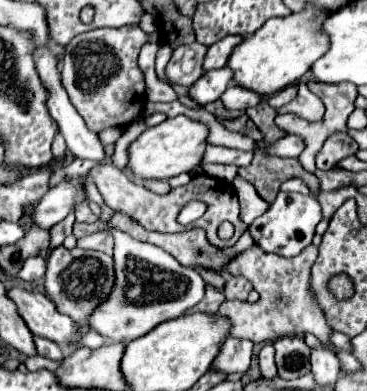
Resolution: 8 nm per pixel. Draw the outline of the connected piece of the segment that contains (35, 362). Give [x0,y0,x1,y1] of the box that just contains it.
[24,356,60,372]

